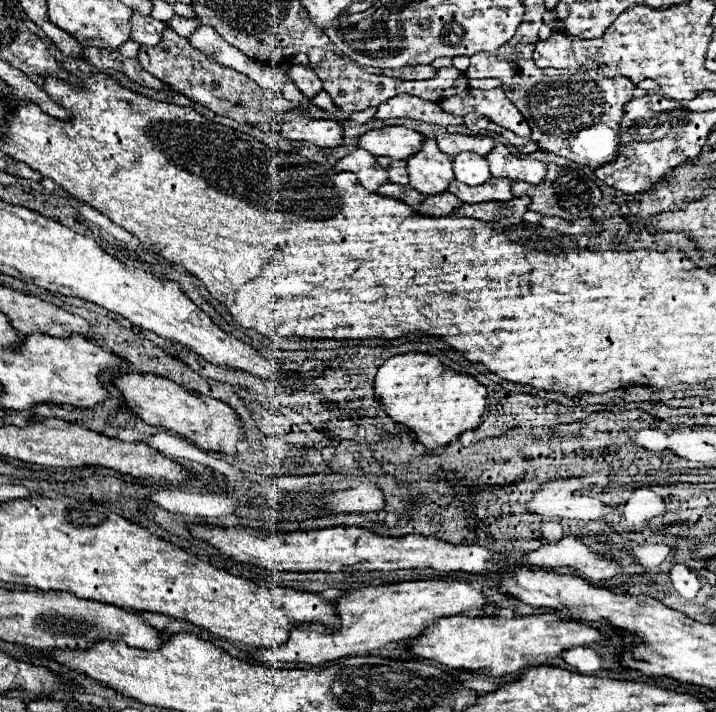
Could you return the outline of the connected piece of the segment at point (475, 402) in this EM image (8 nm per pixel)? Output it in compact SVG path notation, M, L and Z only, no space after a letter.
M407 352L389 358L377 370L375 396L395 422L411 428L417 440L431 450L449 444L465 430L477 428L483 422L487 404L487 388L475 376L459 374L427 352Z

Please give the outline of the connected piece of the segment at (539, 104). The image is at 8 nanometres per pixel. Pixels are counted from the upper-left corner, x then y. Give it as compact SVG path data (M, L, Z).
M527 16L517 28L517 34L497 52L471 56L467 78L499 78L502 88L531 126L531 140L539 142L541 150L565 156L591 170L613 160L619 146L619 122L625 114L625 104L633 98L635 84L625 78L603 78L593 70L551 70L537 68L531 54L543 16Z

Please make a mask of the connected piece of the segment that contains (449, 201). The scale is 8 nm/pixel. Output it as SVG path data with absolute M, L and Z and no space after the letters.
M441 192L439 196L427 196L417 206L417 210L427 216L447 216L447 214L453 214L453 210L459 204L461 204L461 200L457 196L453 196L451 192Z

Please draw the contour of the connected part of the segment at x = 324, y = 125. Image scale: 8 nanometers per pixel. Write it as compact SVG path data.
M287 112L291 114L285 122L281 122L281 134L287 140L309 140L317 146L339 146L343 144L343 130L337 120L315 120L303 112Z

